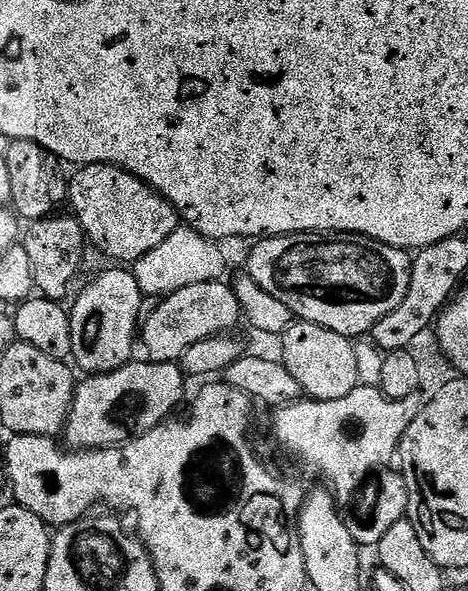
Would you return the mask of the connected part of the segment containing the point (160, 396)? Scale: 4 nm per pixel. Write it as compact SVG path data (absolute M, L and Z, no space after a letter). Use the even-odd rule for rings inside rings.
M136 359L134 362L121 366L121 370L113 370L109 374L87 376L76 387L75 397L71 403L71 413L67 415L65 429L66 447L71 450L86 450L89 448L118 448L145 435L168 419L167 416L183 400L183 380L185 373L178 363L156 364L150 359Z

